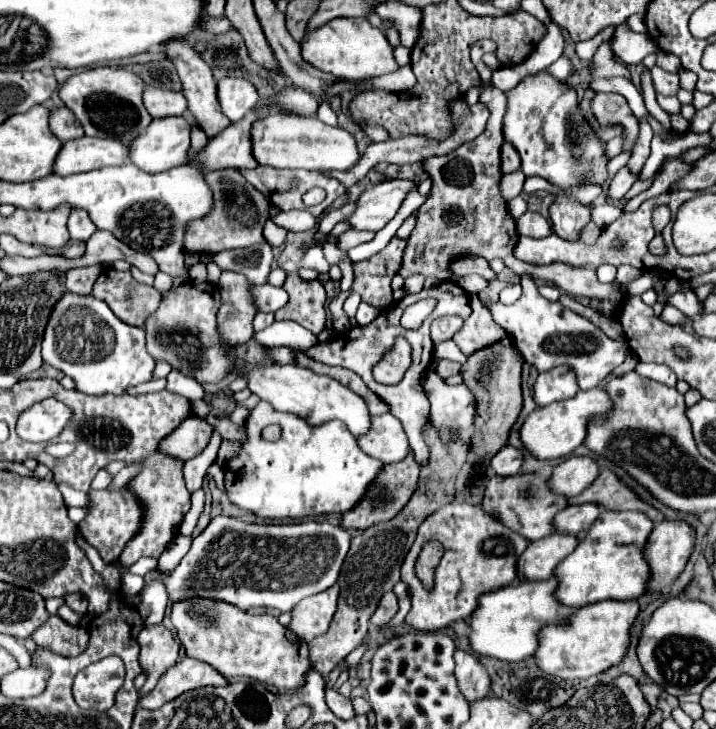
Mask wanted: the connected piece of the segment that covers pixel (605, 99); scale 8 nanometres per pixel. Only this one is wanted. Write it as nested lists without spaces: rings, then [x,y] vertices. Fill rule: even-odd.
[[[596,93],[592,101],[592,115],[596,125],[620,123],[624,127],[626,145],[624,149],[632,149],[638,135],[638,119],[630,111],[626,99],[618,93]]]

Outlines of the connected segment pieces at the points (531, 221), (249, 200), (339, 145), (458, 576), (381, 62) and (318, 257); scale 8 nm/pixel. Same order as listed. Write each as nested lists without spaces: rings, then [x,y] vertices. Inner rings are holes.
[[[526,211],[520,219],[518,219],[518,233],[526,235],[526,237],[534,237],[534,239],[542,239],[546,235],[552,235],[552,227],[548,223],[548,219],[544,219],[540,213],[530,213]]]
[[[222,169],[222,171],[212,171],[206,173],[206,183],[212,189],[214,197],[214,209],[198,219],[190,221],[186,227],[186,237],[184,237],[184,251],[186,253],[220,253],[228,249],[238,249],[238,247],[250,247],[256,243],[264,243],[262,237],[262,227],[264,221],[268,219],[268,201],[254,185],[248,185],[248,181],[242,177],[242,173],[234,169]]]
[[[274,109],[268,117],[258,119],[250,129],[252,153],[260,165],[270,165],[276,169],[308,169],[308,171],[330,171],[330,169],[350,169],[360,153],[356,151],[354,137],[340,129],[328,127],[316,117],[298,117],[296,113],[286,113],[286,109]]]
[[[458,501],[444,505],[420,525],[416,541],[402,563],[402,581],[408,581],[412,597],[412,609],[406,623],[418,631],[438,631],[452,621],[468,619],[482,593],[510,585],[516,579],[516,559],[526,545],[528,541],[522,535],[506,529],[480,507]],[[432,539],[444,545],[444,555],[434,571],[434,587],[428,589],[416,575],[416,561],[422,547]]]
[[[354,17],[354,19],[332,19],[326,25],[310,31],[304,35],[302,43],[304,61],[314,65],[324,73],[332,73],[342,79],[368,79],[400,69],[392,55],[392,47],[382,30],[372,27],[367,18]]]
[[[312,247],[312,249],[306,251],[306,255],[304,255],[299,262],[288,261],[280,268],[287,273],[300,271],[300,269],[314,269],[314,271],[318,271],[320,275],[328,275],[330,267],[332,267],[332,265],[326,261],[322,249],[320,249],[320,247]]]

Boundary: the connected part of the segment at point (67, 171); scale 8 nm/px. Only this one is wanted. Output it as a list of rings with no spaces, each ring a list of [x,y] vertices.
[[[80,137],[66,141],[54,161],[54,173],[60,177],[86,173],[106,165],[128,163],[128,149],[124,143],[100,137]]]

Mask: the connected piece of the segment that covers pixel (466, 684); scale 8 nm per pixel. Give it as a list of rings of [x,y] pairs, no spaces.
[[[456,649],[454,661],[456,661],[454,675],[458,681],[458,689],[462,689],[462,695],[468,701],[478,701],[486,697],[490,693],[490,677],[486,669],[478,663],[478,659],[466,651]]]

